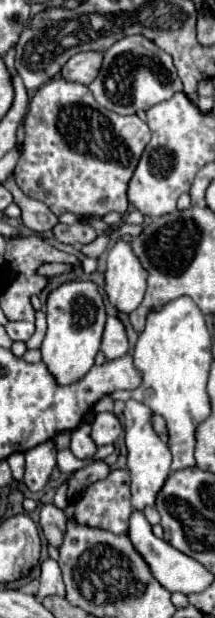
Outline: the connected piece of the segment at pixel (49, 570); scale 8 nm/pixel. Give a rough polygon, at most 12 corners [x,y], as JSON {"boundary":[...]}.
{"boundary":[[53,558],[41,562],[41,584],[35,598],[65,596],[61,568]]}

